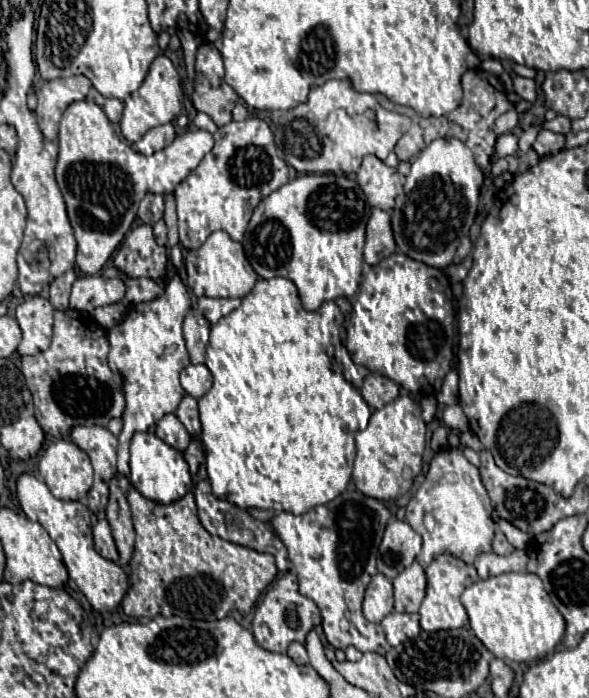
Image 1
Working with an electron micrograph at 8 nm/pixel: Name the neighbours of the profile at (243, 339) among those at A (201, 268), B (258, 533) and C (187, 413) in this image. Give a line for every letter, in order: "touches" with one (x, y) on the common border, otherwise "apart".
A: touches (251, 289)
B: touches (222, 498)
C: touches (199, 419)

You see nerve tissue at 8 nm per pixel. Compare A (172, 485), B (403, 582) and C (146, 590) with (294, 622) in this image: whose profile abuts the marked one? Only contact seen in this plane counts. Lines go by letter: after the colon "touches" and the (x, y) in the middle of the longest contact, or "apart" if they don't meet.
A: apart
B: apart
C: touches (263, 593)

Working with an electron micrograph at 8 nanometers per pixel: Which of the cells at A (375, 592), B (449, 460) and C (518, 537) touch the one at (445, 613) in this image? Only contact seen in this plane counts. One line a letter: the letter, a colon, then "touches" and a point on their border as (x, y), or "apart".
A: apart
B: touches (449, 554)
C: apart

